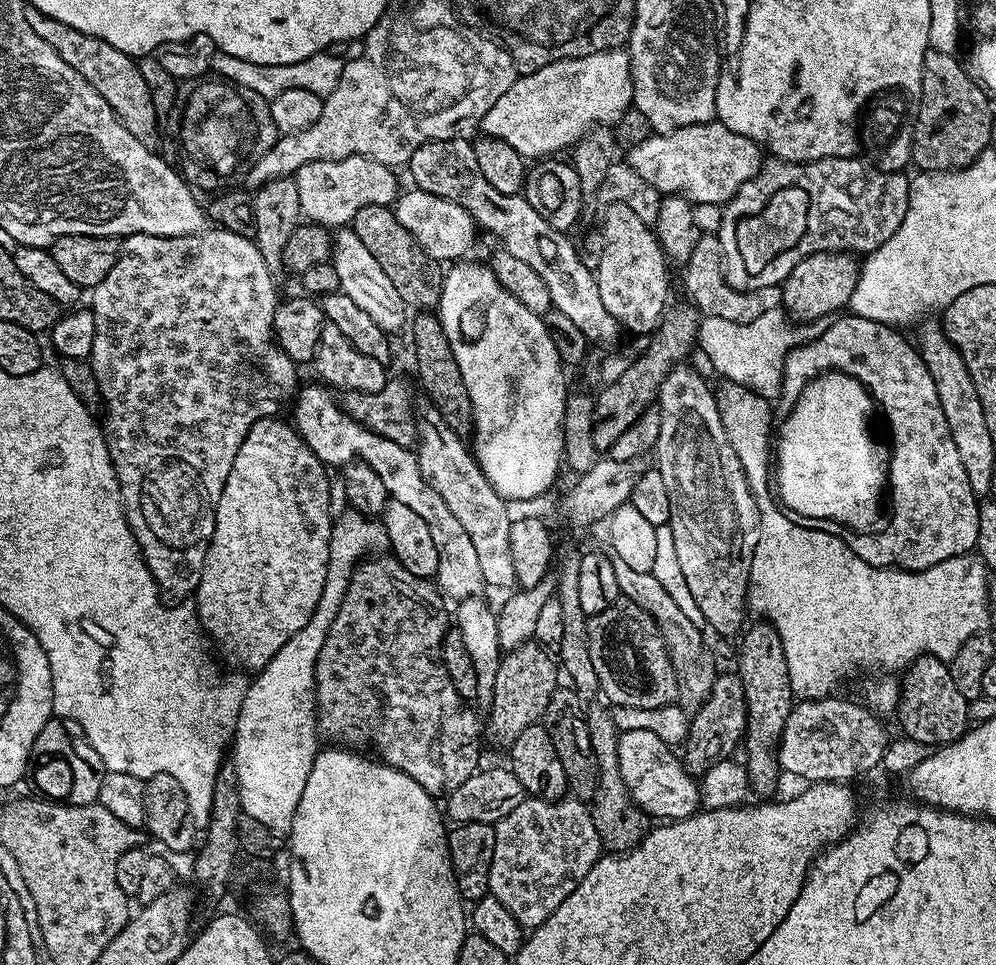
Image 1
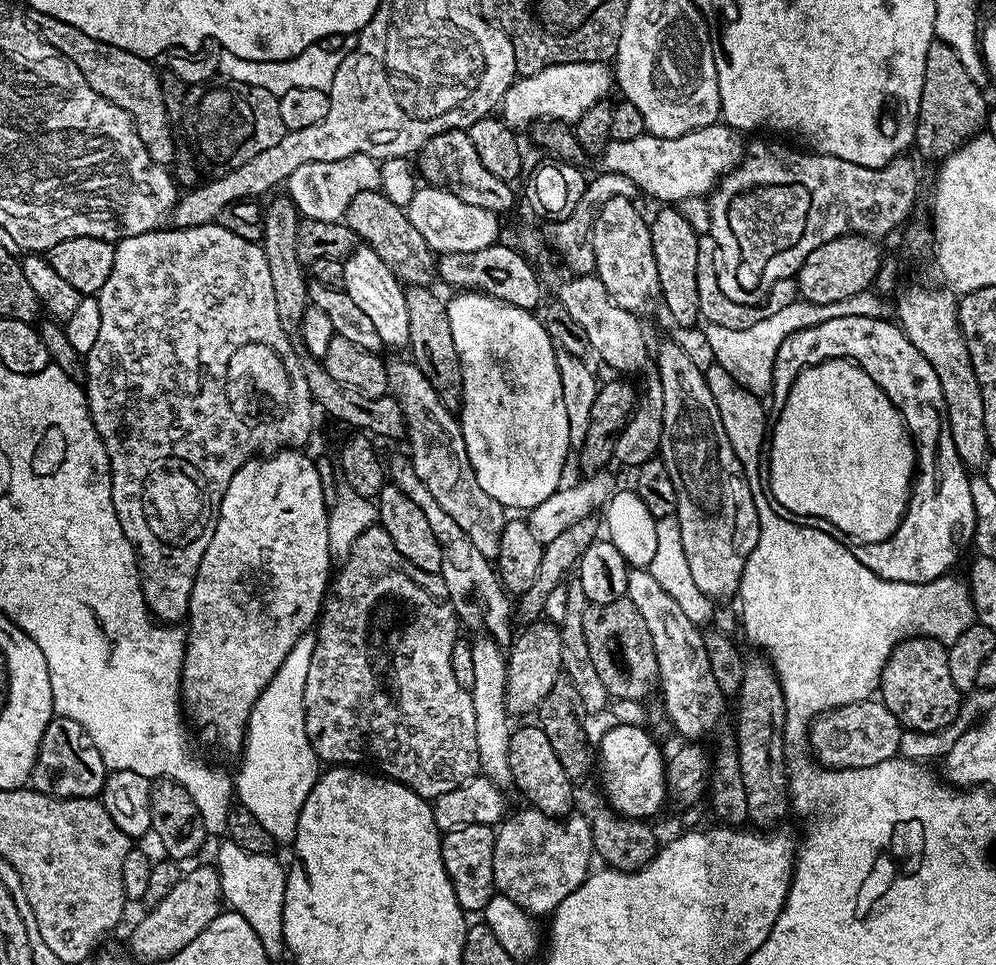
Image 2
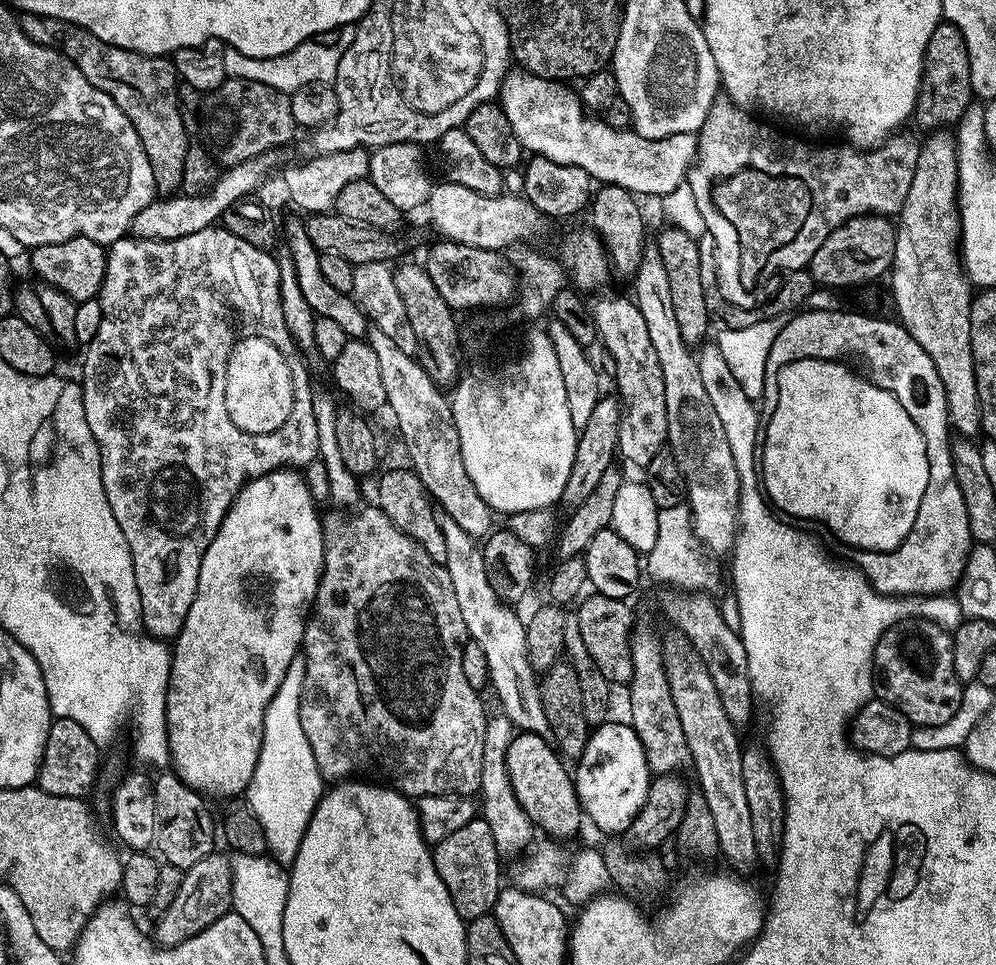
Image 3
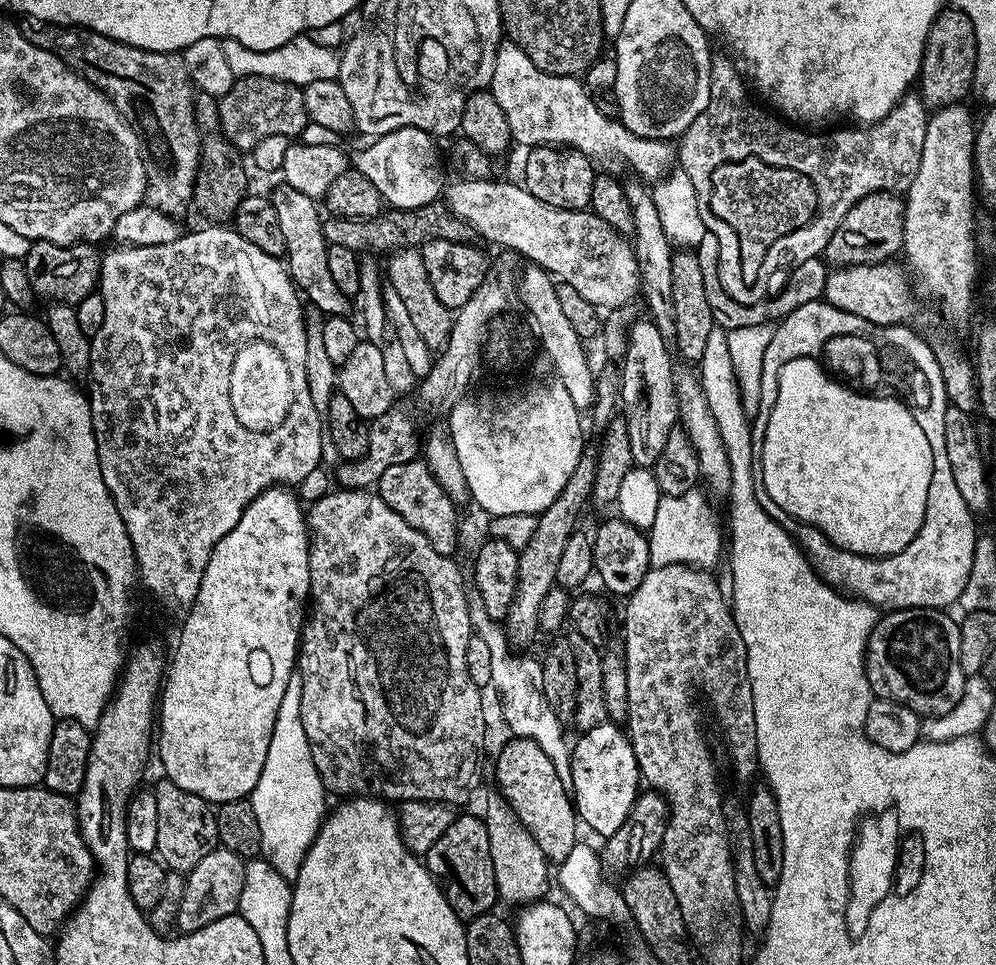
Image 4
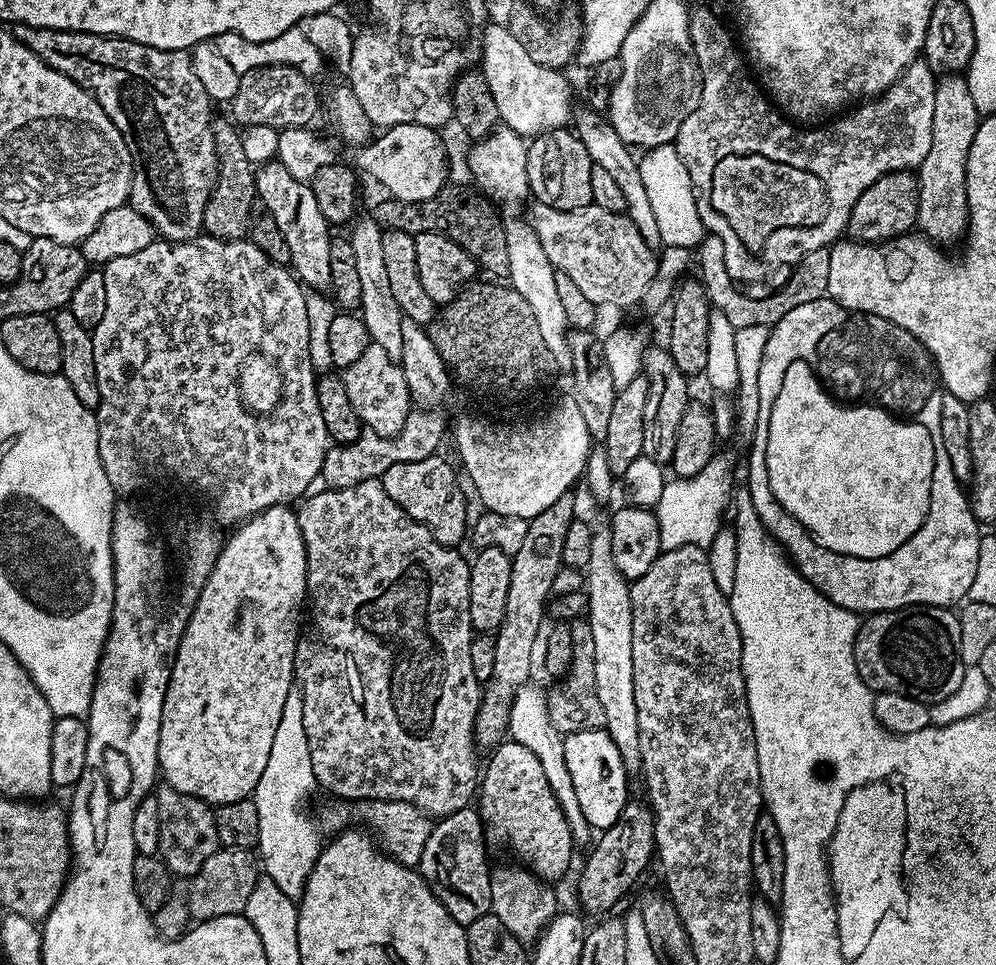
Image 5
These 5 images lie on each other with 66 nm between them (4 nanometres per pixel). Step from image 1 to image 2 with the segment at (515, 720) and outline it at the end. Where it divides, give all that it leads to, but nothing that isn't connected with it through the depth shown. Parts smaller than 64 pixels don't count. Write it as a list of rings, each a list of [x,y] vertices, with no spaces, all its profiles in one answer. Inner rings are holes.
[[[532,622],[525,628],[528,629],[511,641],[512,654],[510,650],[506,658],[508,681],[505,704],[513,717],[523,712],[535,713],[542,698],[550,694],[550,686],[562,678],[562,638],[559,627],[551,622]]]

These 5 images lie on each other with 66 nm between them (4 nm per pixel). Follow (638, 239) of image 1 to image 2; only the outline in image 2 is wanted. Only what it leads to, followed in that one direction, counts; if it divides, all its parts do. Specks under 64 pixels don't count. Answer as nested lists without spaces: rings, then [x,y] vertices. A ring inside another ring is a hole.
[[[626,197],[610,198],[598,210],[591,230],[592,256],[596,259],[594,274],[606,286],[608,296],[622,310],[643,313],[643,308],[660,294],[658,266],[654,262],[654,250],[650,242],[649,221]]]

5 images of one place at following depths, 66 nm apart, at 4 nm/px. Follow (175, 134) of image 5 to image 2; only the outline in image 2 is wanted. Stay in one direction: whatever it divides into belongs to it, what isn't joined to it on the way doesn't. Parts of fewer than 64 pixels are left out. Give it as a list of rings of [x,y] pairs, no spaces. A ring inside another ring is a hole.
[[[37,15],[35,19],[34,27],[41,38],[76,64],[80,73],[86,78],[86,82],[90,82],[92,89],[102,94],[102,98],[106,98],[132,117],[138,138],[142,138],[142,146],[146,146],[146,154],[150,154],[154,162],[165,166],[171,165],[175,158],[178,140],[174,135],[174,122],[168,116],[166,102],[163,101],[160,72],[152,65],[155,63],[138,54],[130,54],[118,46],[98,42],[98,38],[82,34],[82,30],[78,30],[78,26],[70,26],[70,22],[42,15]]]

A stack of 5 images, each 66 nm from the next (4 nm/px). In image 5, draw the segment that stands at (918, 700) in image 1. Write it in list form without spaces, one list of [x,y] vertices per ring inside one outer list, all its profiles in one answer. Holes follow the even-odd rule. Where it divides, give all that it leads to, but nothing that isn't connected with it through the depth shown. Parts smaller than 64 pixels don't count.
[[[917,606],[871,613],[861,623],[854,642],[854,662],[858,666],[858,674],[862,682],[866,682],[866,686],[872,689],[873,693],[902,694],[921,700],[926,705],[950,697],[950,694],[961,685],[966,667],[960,657],[960,617],[952,611],[951,607]]]

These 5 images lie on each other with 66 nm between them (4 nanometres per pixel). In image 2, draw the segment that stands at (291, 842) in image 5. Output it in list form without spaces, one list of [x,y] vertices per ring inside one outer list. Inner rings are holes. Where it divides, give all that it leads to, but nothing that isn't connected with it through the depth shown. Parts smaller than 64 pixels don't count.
[[[312,634],[302,635],[294,642],[294,650],[286,654],[278,674],[270,678],[266,690],[254,702],[239,757],[240,774],[236,780],[239,803],[254,814],[277,843],[288,844],[295,839],[301,808],[320,773],[320,761],[310,746],[304,717],[306,678],[310,675],[315,645],[316,637]]]

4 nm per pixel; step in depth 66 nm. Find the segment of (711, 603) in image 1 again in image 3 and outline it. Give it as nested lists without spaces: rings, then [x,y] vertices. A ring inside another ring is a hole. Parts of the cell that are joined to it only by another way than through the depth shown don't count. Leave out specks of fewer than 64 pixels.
[[[654,246],[645,247],[644,257],[631,284],[636,291],[636,305],[638,310],[642,310],[642,318],[646,318],[646,330],[662,366],[662,380],[666,382],[666,444],[680,468],[686,503],[692,512],[692,529],[705,549],[731,553],[735,549],[740,526],[738,466],[734,466],[734,454],[730,454],[726,430],[722,430],[722,422],[710,402],[710,394],[706,394],[699,359],[689,344],[682,342],[674,306],[670,302],[666,266],[662,266],[660,252]]]

